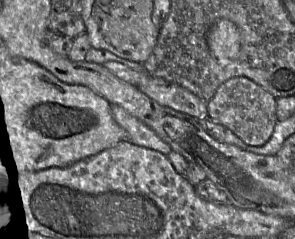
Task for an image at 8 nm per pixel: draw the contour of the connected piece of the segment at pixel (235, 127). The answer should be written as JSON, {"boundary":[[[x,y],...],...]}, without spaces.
{"boundary":[[[233,77],[222,83],[213,97],[207,101],[207,110],[210,118],[252,146],[264,145],[271,137],[278,121],[276,98],[246,77]]]}

